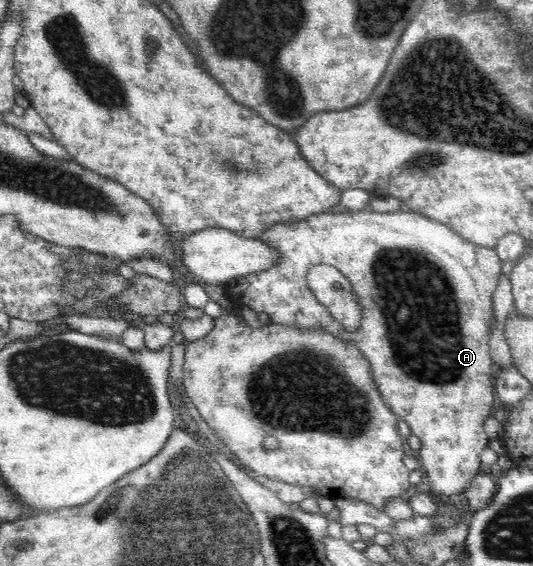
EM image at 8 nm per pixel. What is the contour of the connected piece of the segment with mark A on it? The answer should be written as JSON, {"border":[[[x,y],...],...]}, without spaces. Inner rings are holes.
{"border":[[[352,210],[349,213],[330,213],[321,212],[310,215],[305,219],[296,222],[281,222],[273,224],[261,233],[260,240],[269,245],[269,248],[277,250],[281,254],[278,262],[265,271],[242,275],[239,278],[233,278],[224,284],[224,291],[227,297],[235,304],[236,307],[247,306],[255,313],[267,313],[273,323],[277,325],[290,325],[299,329],[311,329],[311,327],[322,327],[327,333],[342,341],[345,345],[354,345],[367,358],[369,362],[374,384],[379,390],[381,397],[387,404],[387,407],[396,413],[401,420],[405,420],[410,430],[420,439],[420,450],[417,459],[420,467],[426,474],[429,486],[431,486],[431,495],[436,494],[445,497],[454,495],[463,495],[465,489],[469,487],[469,481],[473,481],[479,469],[481,469],[481,451],[488,446],[488,437],[485,433],[483,423],[485,419],[492,415],[493,411],[493,360],[491,359],[491,350],[489,345],[489,327],[491,327],[491,319],[493,319],[492,295],[494,294],[499,276],[501,275],[501,260],[496,250],[491,247],[482,247],[471,243],[468,239],[455,233],[450,227],[443,223],[433,221],[430,217],[424,216],[417,212],[388,212],[381,213],[377,211],[369,212],[365,210]],[[327,264],[333,266],[341,273],[347,282],[351,282],[351,288],[358,297],[358,301],[362,305],[362,317],[360,326],[355,331],[347,331],[343,324],[338,323],[336,318],[330,317],[329,310],[319,303],[315,295],[311,294],[311,287],[307,285],[307,273],[314,265]]]}

